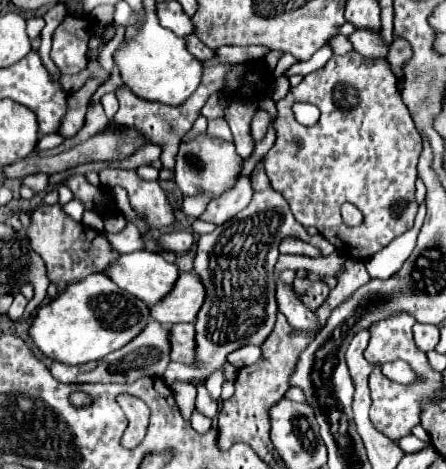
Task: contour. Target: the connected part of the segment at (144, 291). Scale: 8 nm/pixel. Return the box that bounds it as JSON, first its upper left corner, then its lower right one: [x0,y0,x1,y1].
[103,250,179,304]

